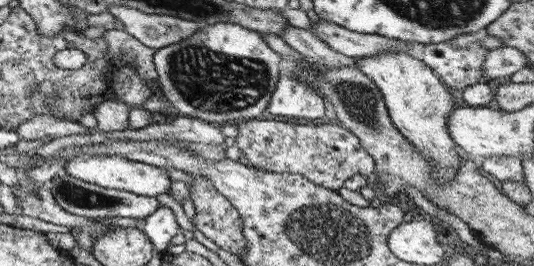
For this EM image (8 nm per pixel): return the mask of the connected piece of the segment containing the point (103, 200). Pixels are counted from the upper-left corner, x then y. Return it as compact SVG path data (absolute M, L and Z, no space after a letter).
M62 171L51 178L46 186L51 191L55 203L71 215L79 215L87 219L94 219L95 217L121 217L121 218L135 218L140 221L145 221L147 217L151 216L157 209L159 203L154 197L147 197L144 195L137 195L136 193L129 193L120 189L109 189L99 187L97 184L93 185L85 183L79 179L75 179Z

